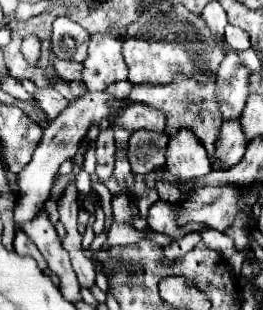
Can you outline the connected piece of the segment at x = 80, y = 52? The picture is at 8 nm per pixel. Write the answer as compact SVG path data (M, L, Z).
M58 18L52 30L52 50L62 60L82 62L86 58L90 34L68 18Z

